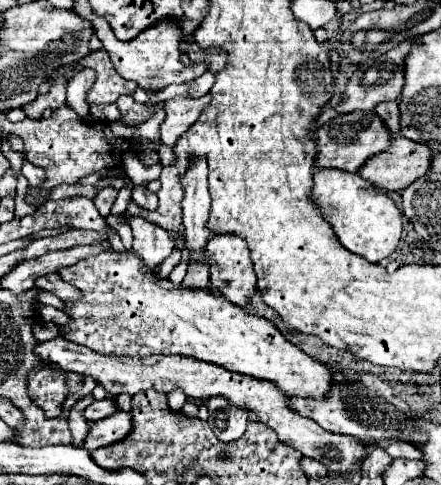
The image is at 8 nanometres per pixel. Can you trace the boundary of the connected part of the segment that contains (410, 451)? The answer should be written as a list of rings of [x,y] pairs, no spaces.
[[[389,441],[387,445],[385,445],[385,451],[393,457],[393,459],[397,459],[397,457],[405,457],[405,459],[421,459],[423,457],[423,451],[417,447],[417,445],[413,445],[413,443],[407,443],[407,441]]]

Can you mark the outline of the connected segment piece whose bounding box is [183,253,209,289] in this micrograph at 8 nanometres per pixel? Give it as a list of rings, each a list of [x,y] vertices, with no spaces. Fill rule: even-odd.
[[[205,253],[201,257],[201,267],[197,267],[197,271],[187,271],[185,279],[183,279],[183,285],[187,289],[207,289],[209,287],[209,269],[207,269],[207,263],[205,263]]]

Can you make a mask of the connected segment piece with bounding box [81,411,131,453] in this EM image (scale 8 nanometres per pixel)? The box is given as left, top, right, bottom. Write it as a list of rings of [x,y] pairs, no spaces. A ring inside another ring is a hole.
[[[117,411],[105,419],[99,419],[95,421],[91,427],[89,427],[89,433],[83,441],[83,449],[87,449],[89,453],[99,449],[99,447],[105,447],[109,443],[117,443],[121,441],[127,431],[131,427],[131,419],[129,419],[129,413],[125,411]]]

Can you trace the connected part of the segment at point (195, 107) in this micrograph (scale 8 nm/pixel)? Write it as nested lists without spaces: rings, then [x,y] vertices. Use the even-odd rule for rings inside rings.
[[[211,93],[193,99],[193,97],[173,97],[167,101],[165,105],[165,121],[161,123],[161,143],[167,145],[175,145],[177,139],[187,131],[187,127],[191,127],[191,123],[195,123],[199,119],[199,115],[203,113],[203,109],[209,105]]]

